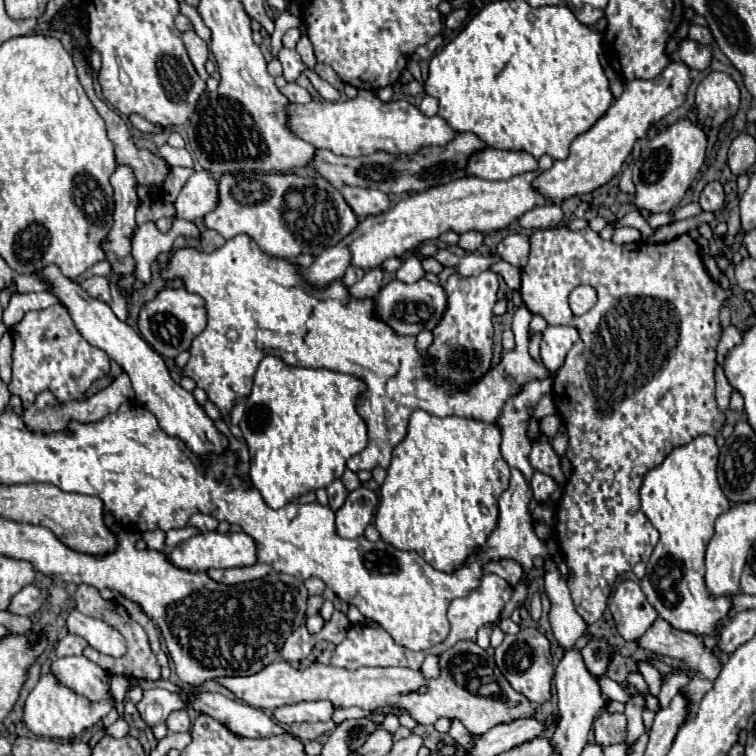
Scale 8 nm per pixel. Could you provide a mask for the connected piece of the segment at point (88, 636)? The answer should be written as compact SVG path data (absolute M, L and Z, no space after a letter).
M73 609L67 617L67 629L71 635L83 637L93 649L97 649L103 655L111 655L111 657L125 655L123 635L101 619L87 617L87 615L79 613L77 609Z

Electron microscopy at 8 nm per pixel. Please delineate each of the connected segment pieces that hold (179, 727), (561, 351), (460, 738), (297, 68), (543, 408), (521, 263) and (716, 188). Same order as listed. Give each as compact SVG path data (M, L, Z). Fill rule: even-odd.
M179 709L179 711L173 711L167 719L167 727L169 731L189 731L191 729L191 721L189 721L189 715L185 709Z
M547 327L543 331L541 341L541 361L551 371L551 377L563 365L569 347L579 339L579 331L575 327Z
M451 719L449 735L451 735L457 743L461 743L461 747L467 747L469 741L471 741L471 733L465 729L465 725L463 725L459 719Z
M281 49L278 59L282 65L283 77L288 83L295 82L306 68L295 49Z
M547 394L539 400L539 403L535 407L533 415L540 421L543 417L556 413L557 409L555 402L553 401L553 395Z
M507 235L499 247L497 253L501 255L503 261L515 265L515 267L525 267L527 257L529 257L529 235Z
M711 181L705 185L699 197L701 211L719 211L723 209L723 187L719 181Z

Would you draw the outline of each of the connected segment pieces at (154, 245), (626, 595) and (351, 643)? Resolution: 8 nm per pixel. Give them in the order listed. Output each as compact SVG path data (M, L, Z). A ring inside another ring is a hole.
M147 221L143 223L137 231L135 231L135 237L133 237L133 261L135 261L135 269L133 269L133 277L135 277L135 283L131 285L129 291L137 291L137 289L143 289L149 285L151 281L151 263L157 259L159 253L163 251L171 251L173 247L173 241L179 237L179 235L185 235L185 237L199 237L199 229L189 223L189 221L175 221L173 223L173 229L163 235L155 223Z
M625 579L617 585L609 599L609 609L617 623L617 631L627 641L637 641L657 619L657 613L643 595L639 583L631 579Z
M353 625L353 627L349 627L347 637L333 651L323 651L317 661L329 663L335 667L345 667L345 669L359 669L359 667L411 667L411 669L419 669L425 655L427 655L425 651L409 651L405 647L399 647L393 641L393 637L381 627Z

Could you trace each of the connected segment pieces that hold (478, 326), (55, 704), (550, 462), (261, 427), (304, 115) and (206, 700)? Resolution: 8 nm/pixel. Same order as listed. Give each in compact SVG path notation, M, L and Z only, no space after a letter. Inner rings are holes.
M483 271L477 277L463 277L453 273L443 283L447 295L445 315L441 323L431 331L433 343L425 351L435 369L433 381L437 385L455 385L459 391L467 391L469 385L477 383L489 369L493 359L493 305L497 301L499 275Z
M41 675L39 683L33 687L29 697L25 699L23 707L23 721L27 729L39 737L49 737L49 739L65 739L65 737L75 737L81 731L93 727L99 723L115 705L115 699L111 698L101 702L91 702L81 695L75 695L71 689L57 685L53 675Z
M535 441L535 443L533 443L529 461L531 461L531 467L533 467L535 471L541 471L541 473L553 477L555 483L563 485L563 483L567 481L567 477L565 477L563 471L561 471L559 457L555 455L555 451L551 449L551 445L549 445L547 441Z
M265 357L255 373L253 391L245 403L245 415L239 423L243 439L251 453L251 485L263 495L271 509L297 501L309 491L327 487L333 479L339 479L345 471L349 457L357 455L367 445L367 425L355 409L357 395L365 391L365 383L353 375L335 373L329 369L305 369L291 367L279 357Z
M361 89L355 99L347 101L311 101L307 105L291 103L289 111L289 127L305 141L313 143L317 149L329 149L335 155L371 155L377 151L385 151L391 155L401 153L417 153L421 147L445 145L453 135L457 135L439 115L427 117L405 99L383 103L373 91Z
M197 693L197 699L193 701L193 707L199 713L205 713L223 725L229 725L233 733L239 733L243 737L261 739L261 737L273 737L287 733L271 715L267 715L261 709L255 709L243 701L227 699L219 693Z

